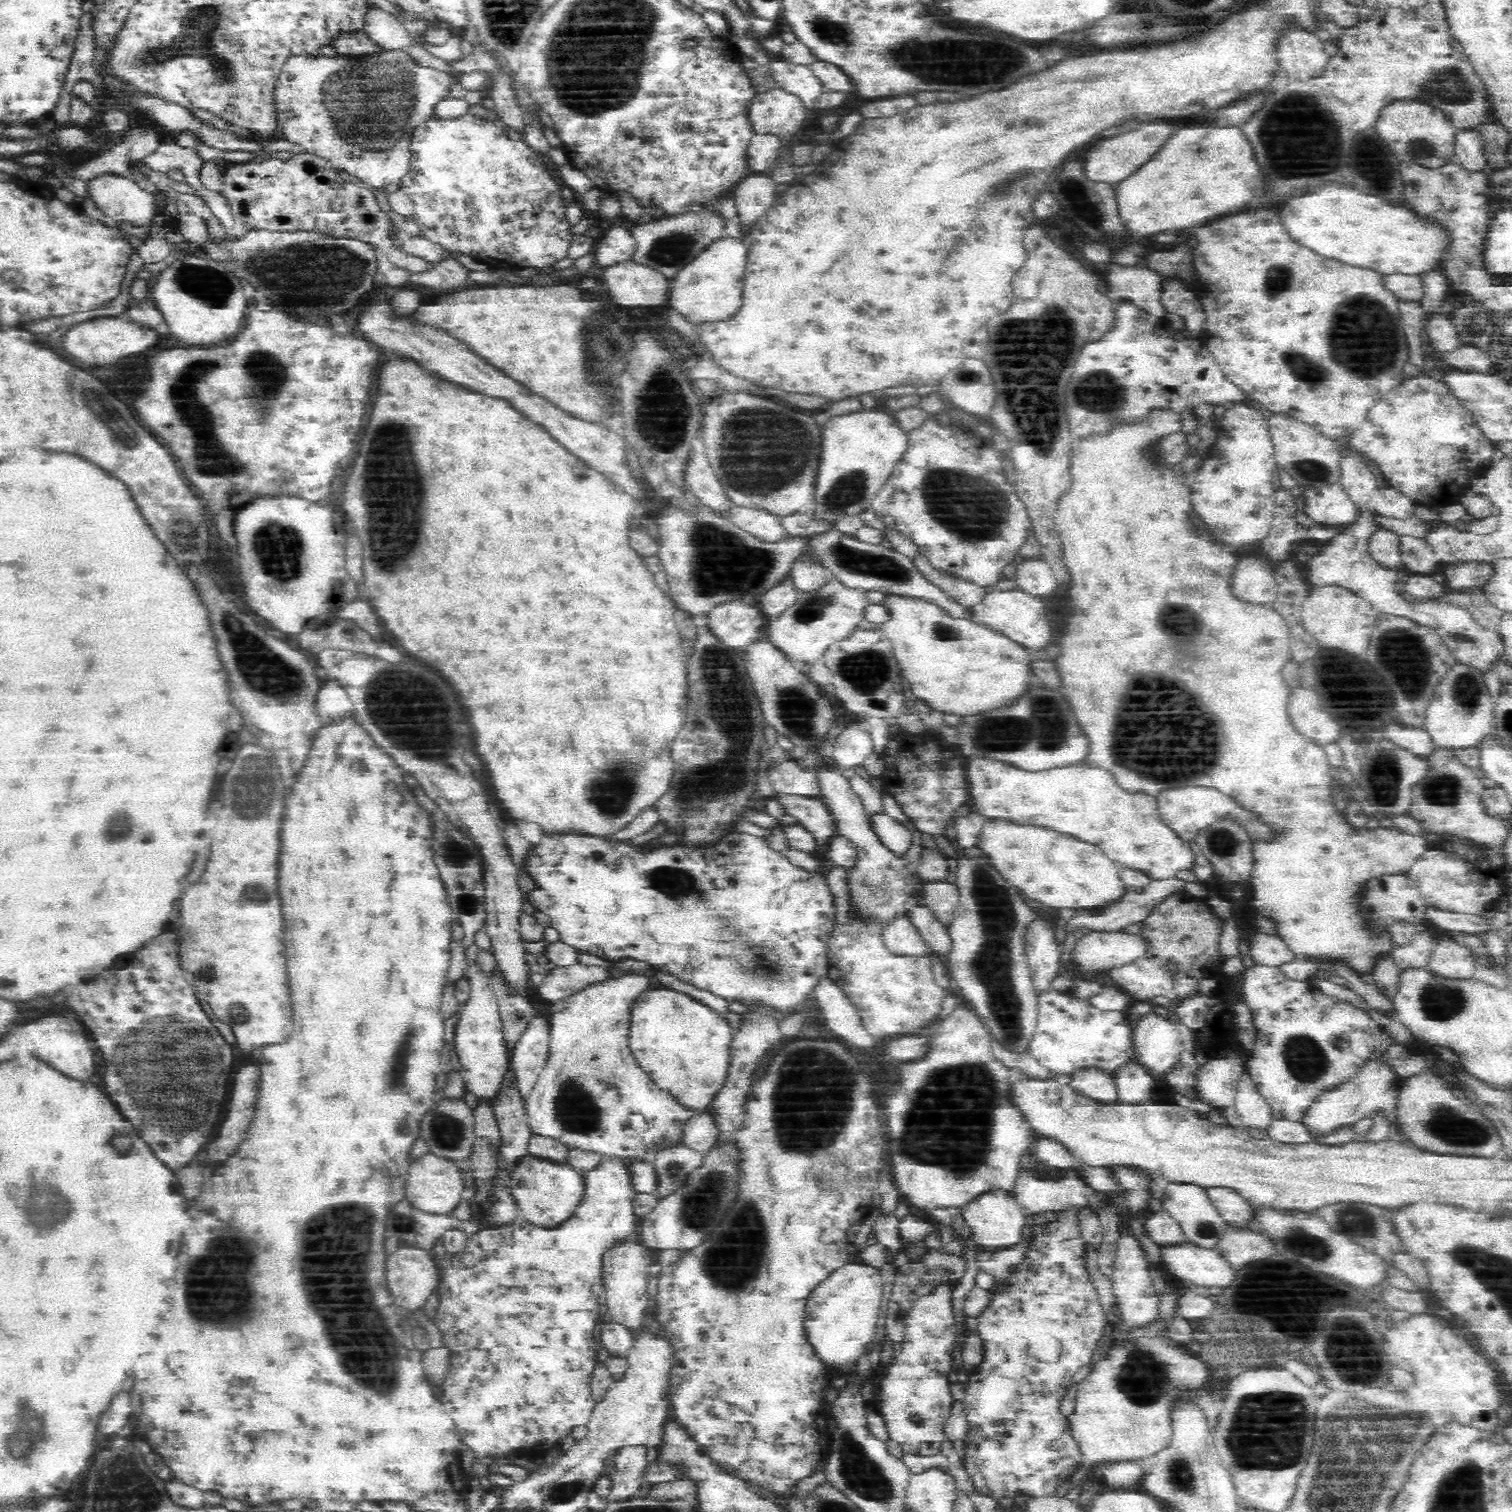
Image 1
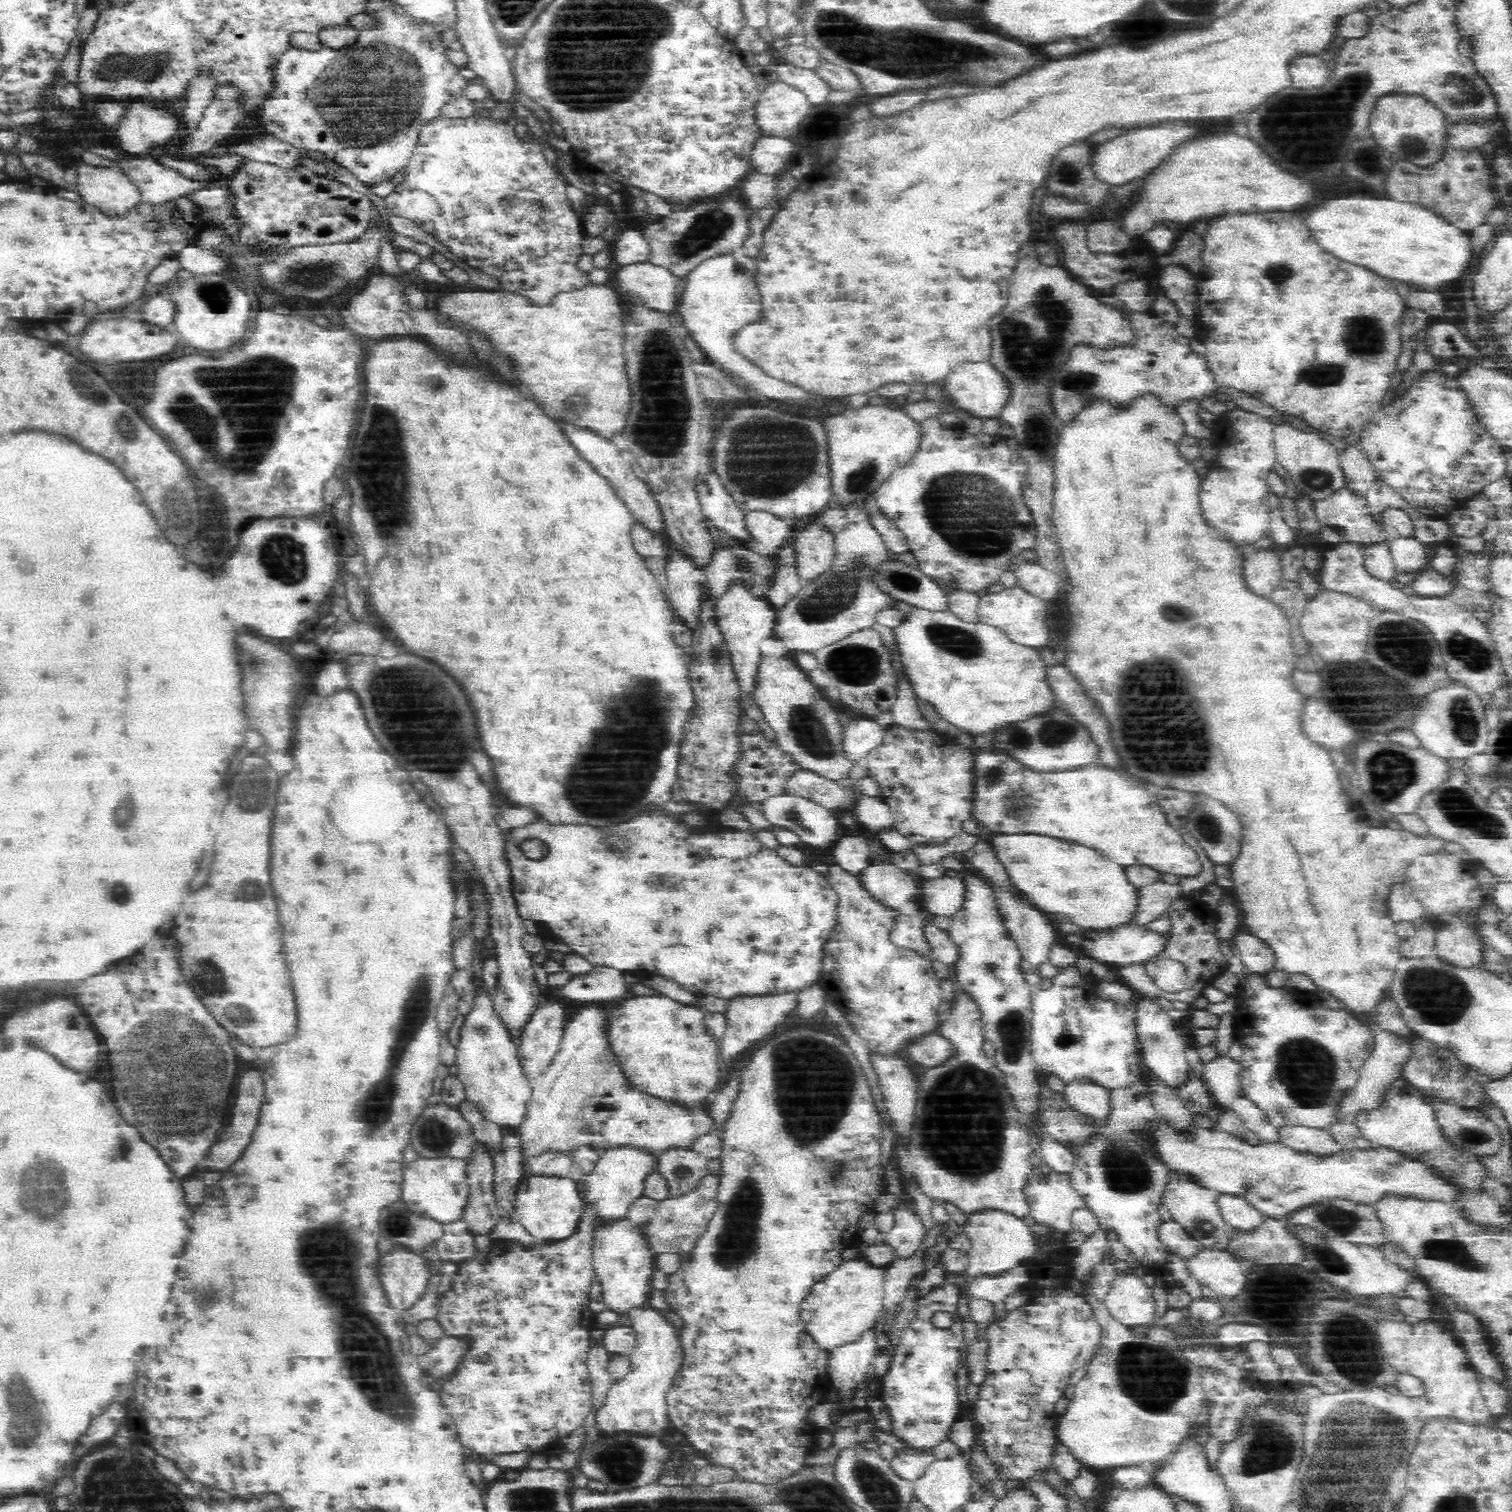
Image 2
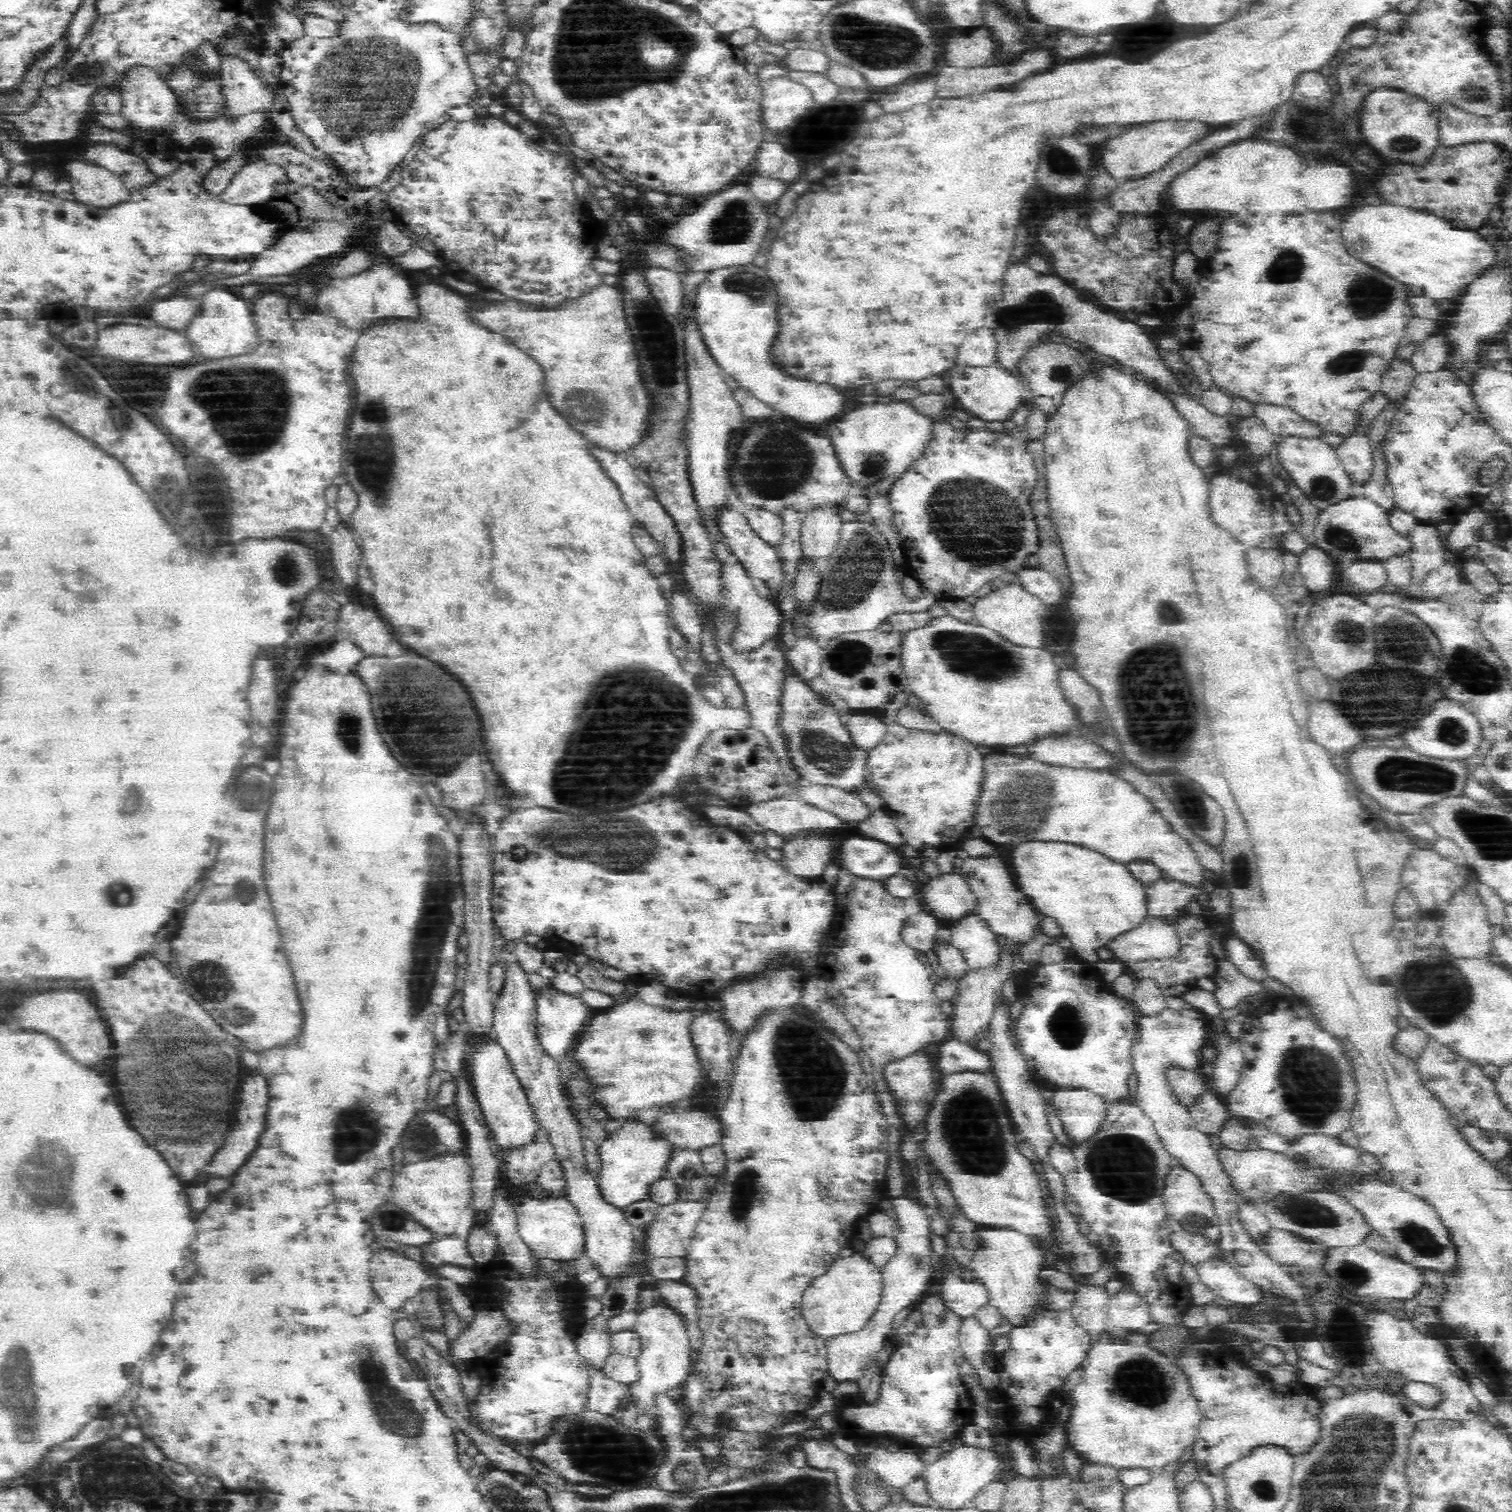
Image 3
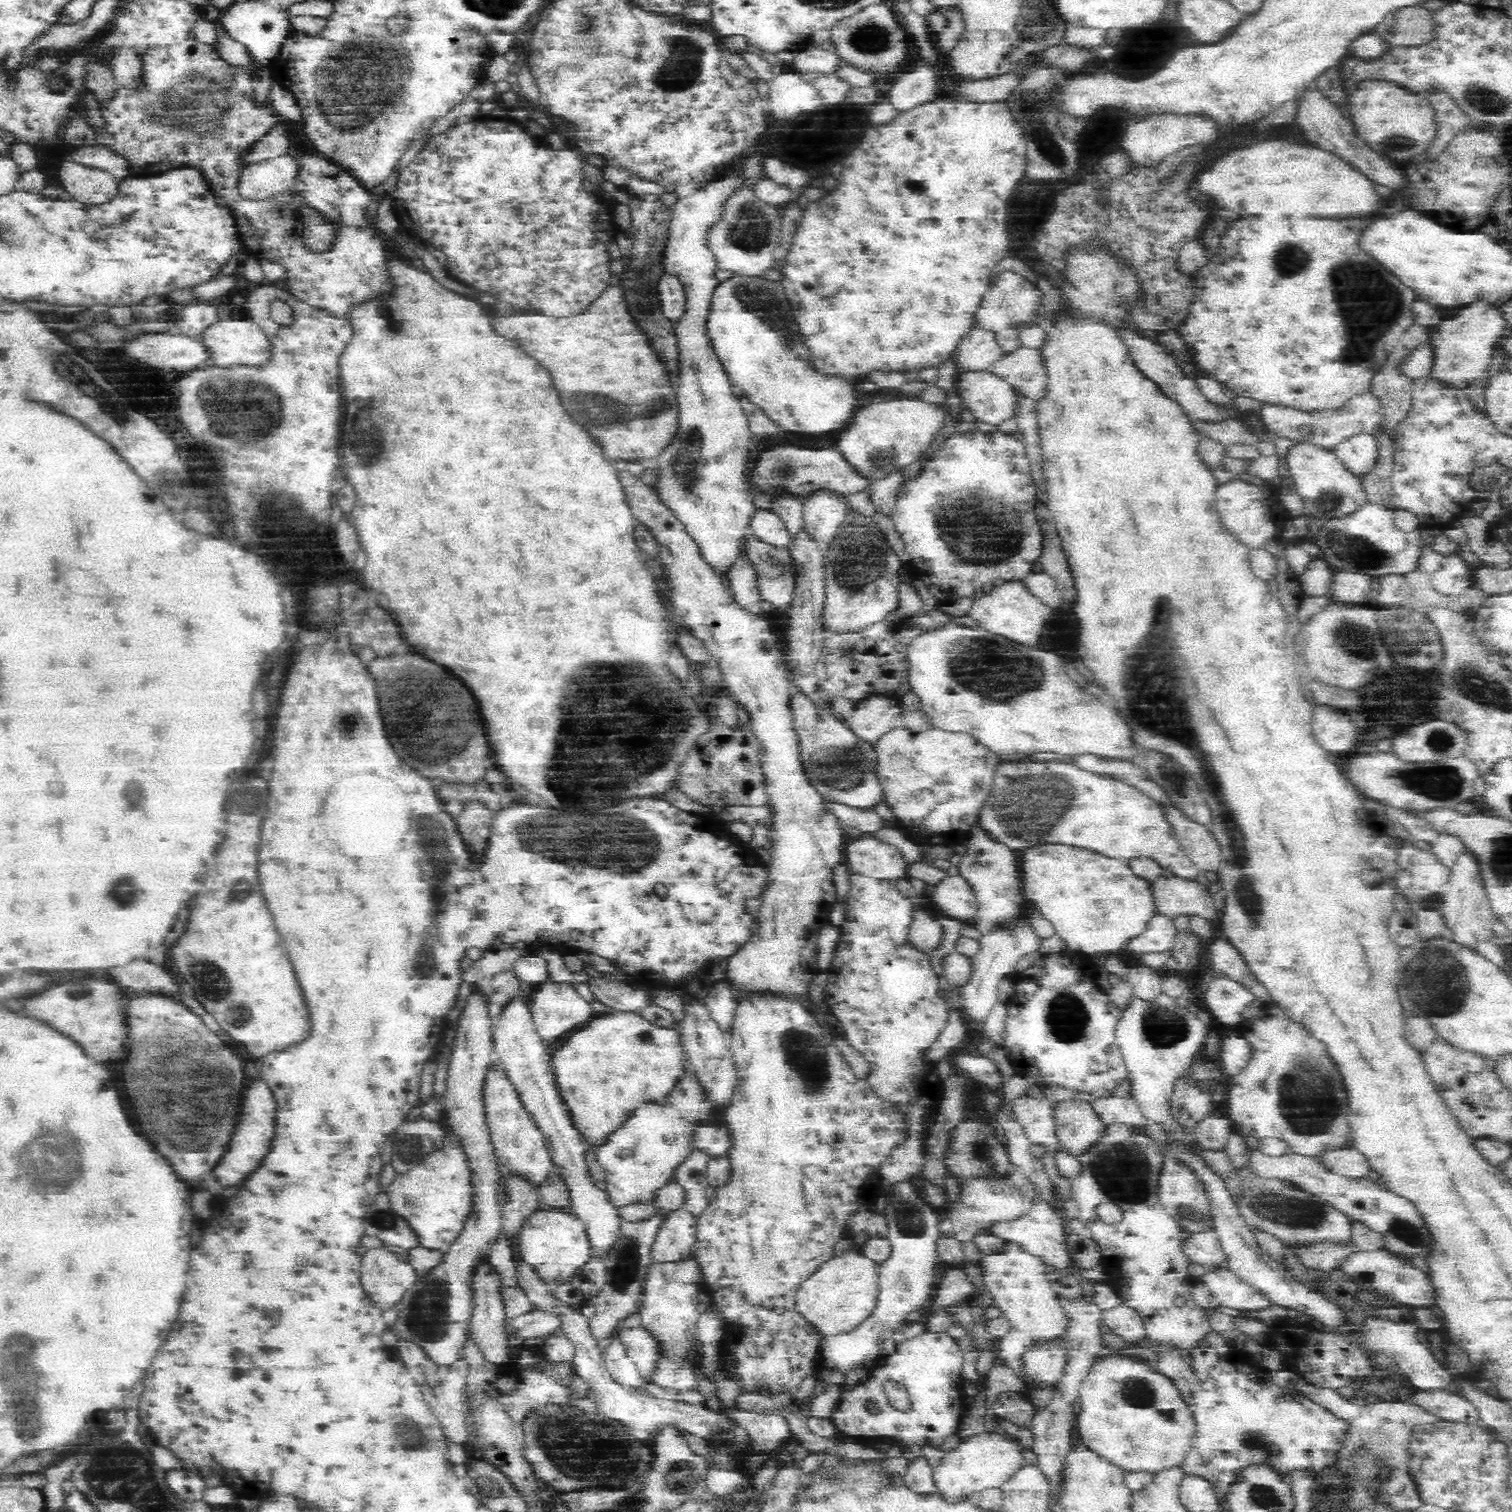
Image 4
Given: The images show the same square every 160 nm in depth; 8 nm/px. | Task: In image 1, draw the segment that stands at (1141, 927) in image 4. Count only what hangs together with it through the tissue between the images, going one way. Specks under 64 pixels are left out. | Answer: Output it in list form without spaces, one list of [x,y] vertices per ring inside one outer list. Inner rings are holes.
[[[988,821],[982,829],[978,848],[991,860],[999,874],[1028,898],[1052,908],[1099,911],[1118,904],[1131,890],[1118,874],[1112,860],[1098,846],[1084,844],[1056,831],[1020,826],[1008,821]]]

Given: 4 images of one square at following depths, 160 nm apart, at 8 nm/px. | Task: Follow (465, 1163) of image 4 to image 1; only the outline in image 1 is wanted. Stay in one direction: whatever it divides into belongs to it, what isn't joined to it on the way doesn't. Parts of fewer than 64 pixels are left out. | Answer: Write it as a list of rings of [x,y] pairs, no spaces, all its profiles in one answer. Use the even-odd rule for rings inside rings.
[[[430,1153],[412,1161],[405,1179],[405,1198],[411,1206],[425,1213],[452,1215],[452,1211],[468,1196],[465,1188],[463,1163]]]

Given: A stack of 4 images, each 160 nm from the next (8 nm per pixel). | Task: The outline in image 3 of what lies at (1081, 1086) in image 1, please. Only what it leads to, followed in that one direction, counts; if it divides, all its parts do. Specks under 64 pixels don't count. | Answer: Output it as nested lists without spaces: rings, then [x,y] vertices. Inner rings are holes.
[[[1055,1089],[1051,1100],[1056,1116],[1073,1147],[1088,1142],[1107,1118],[1108,1104],[1088,1090]]]

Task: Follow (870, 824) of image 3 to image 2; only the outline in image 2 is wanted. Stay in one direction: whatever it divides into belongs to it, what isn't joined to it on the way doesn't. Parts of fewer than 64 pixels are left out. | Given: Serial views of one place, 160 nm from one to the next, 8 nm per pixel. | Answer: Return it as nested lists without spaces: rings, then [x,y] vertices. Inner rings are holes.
[[[860,796],[860,802],[852,811],[856,819],[857,827],[864,830],[865,834],[875,837],[884,834],[885,831],[894,831],[894,817],[890,807],[880,798]]]

